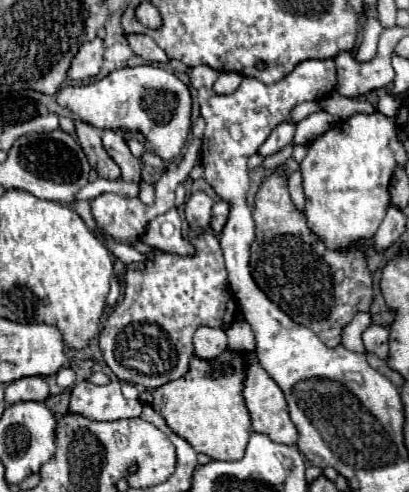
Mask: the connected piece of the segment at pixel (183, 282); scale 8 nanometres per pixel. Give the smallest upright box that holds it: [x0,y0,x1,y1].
[100,231,238,389]

